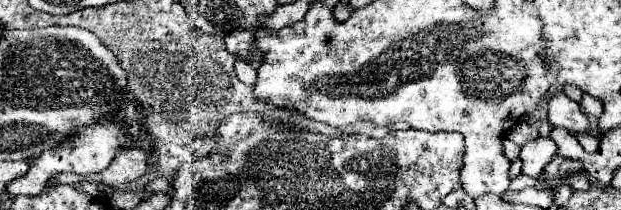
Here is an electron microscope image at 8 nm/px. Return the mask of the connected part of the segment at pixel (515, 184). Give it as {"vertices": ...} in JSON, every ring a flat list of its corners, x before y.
{"vertices":[[517,175,513,181,511,181,511,185,509,185,509,189,513,189,513,191,521,191,521,189,525,189,525,187,529,187,529,185,537,185,537,177,529,177,529,175]]}

